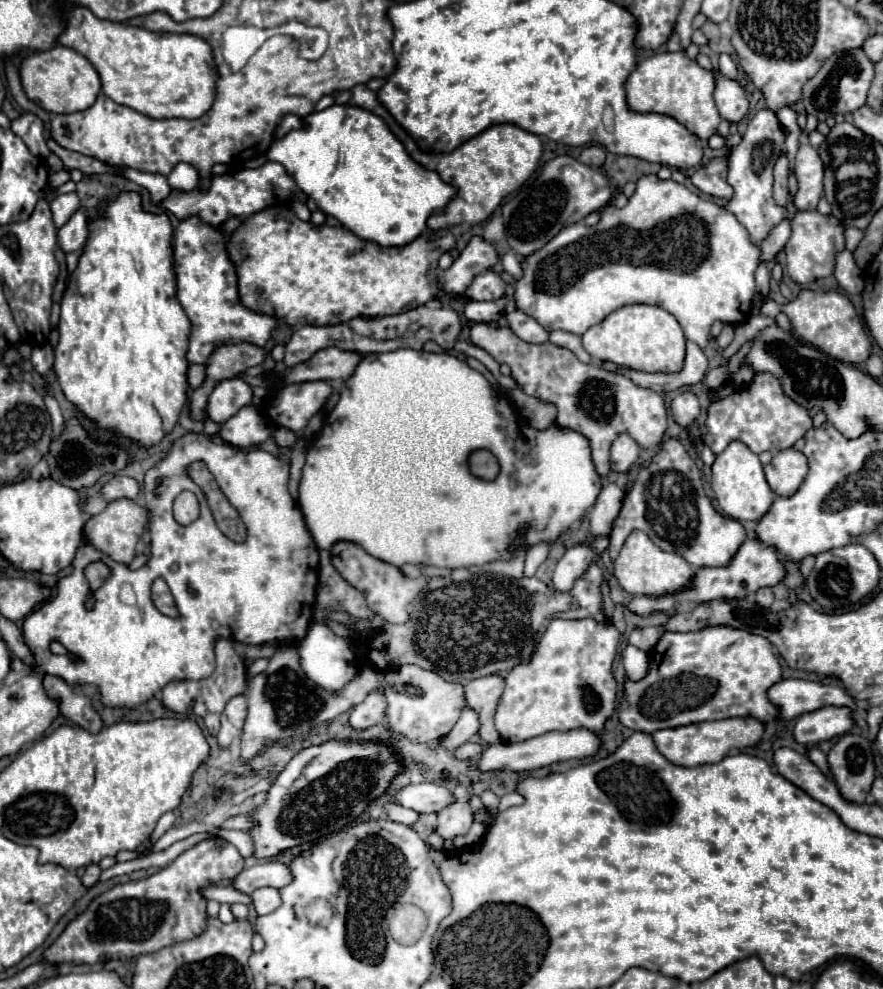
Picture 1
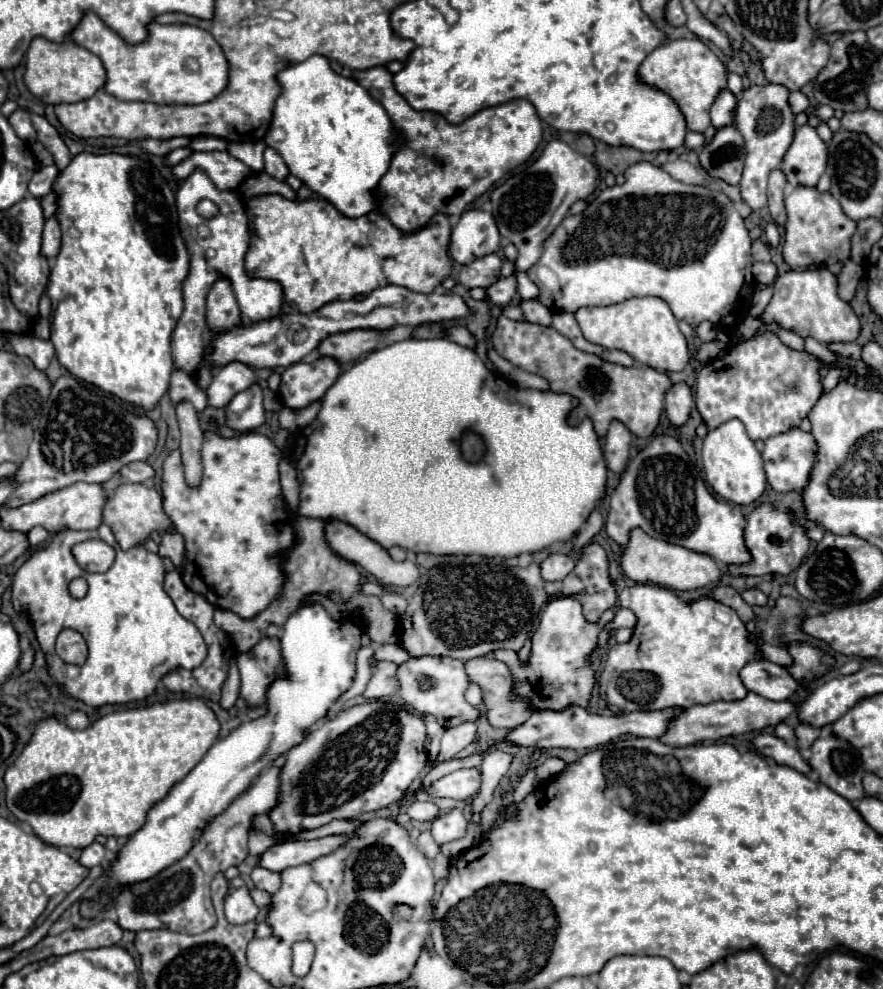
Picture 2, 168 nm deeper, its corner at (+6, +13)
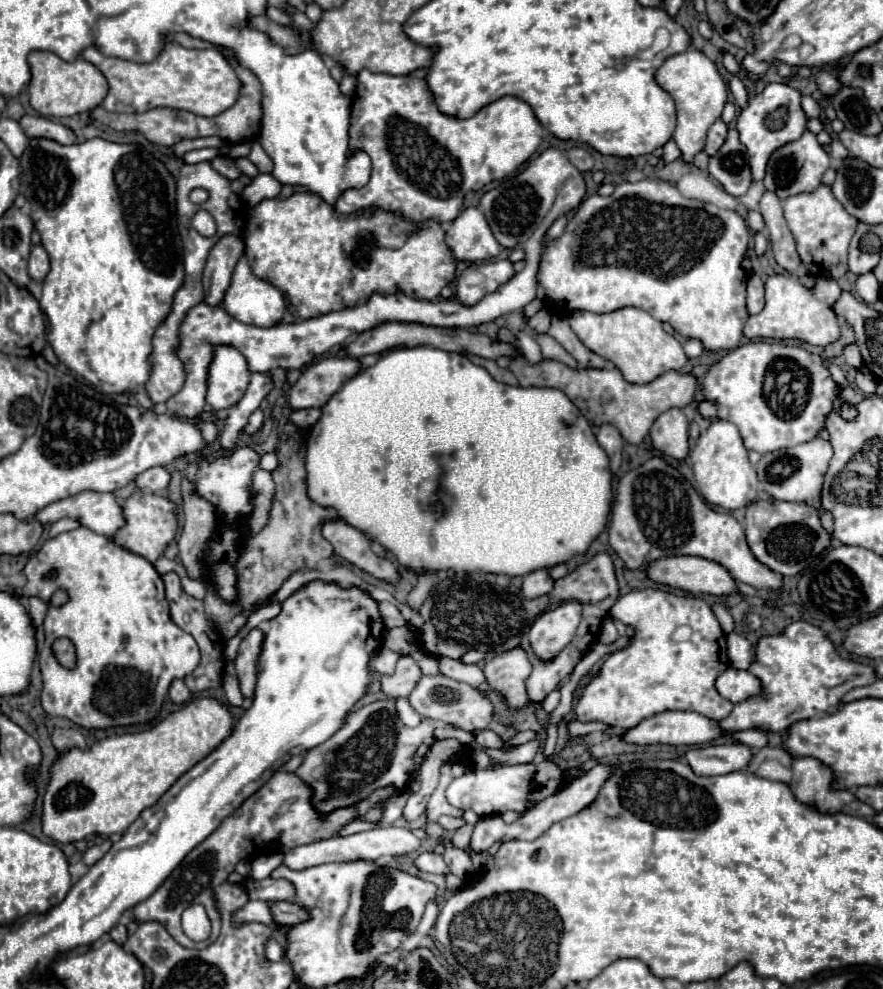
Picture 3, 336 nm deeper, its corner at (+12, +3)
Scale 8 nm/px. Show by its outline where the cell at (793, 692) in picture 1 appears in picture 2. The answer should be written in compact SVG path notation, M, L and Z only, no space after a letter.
M755 660L749 662L739 672L745 688L749 692L755 692L767 700L781 702L789 700L799 690L799 680L795 680L787 668L773 664L769 660Z

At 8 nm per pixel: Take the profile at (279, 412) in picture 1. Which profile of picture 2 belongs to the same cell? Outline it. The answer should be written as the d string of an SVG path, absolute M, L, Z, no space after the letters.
M319 358L315 364L297 362L283 372L279 396L287 408L299 410L323 398L327 388L341 372L339 362L333 358Z

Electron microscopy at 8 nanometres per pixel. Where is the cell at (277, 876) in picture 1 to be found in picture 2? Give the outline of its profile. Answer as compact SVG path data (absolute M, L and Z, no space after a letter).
M341 834L341 836L327 836L327 838L319 838L319 840L309 840L309 842L275 844L259 856L257 866L267 868L271 872L283 872L285 868L301 866L301 864L313 862L313 860L333 852L347 838L349 838L349 834Z

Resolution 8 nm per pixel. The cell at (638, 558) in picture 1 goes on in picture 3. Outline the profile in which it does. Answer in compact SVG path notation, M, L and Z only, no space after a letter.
M699 556L659 558L645 570L655 582L693 594L729 596L737 592L737 582L727 568Z

